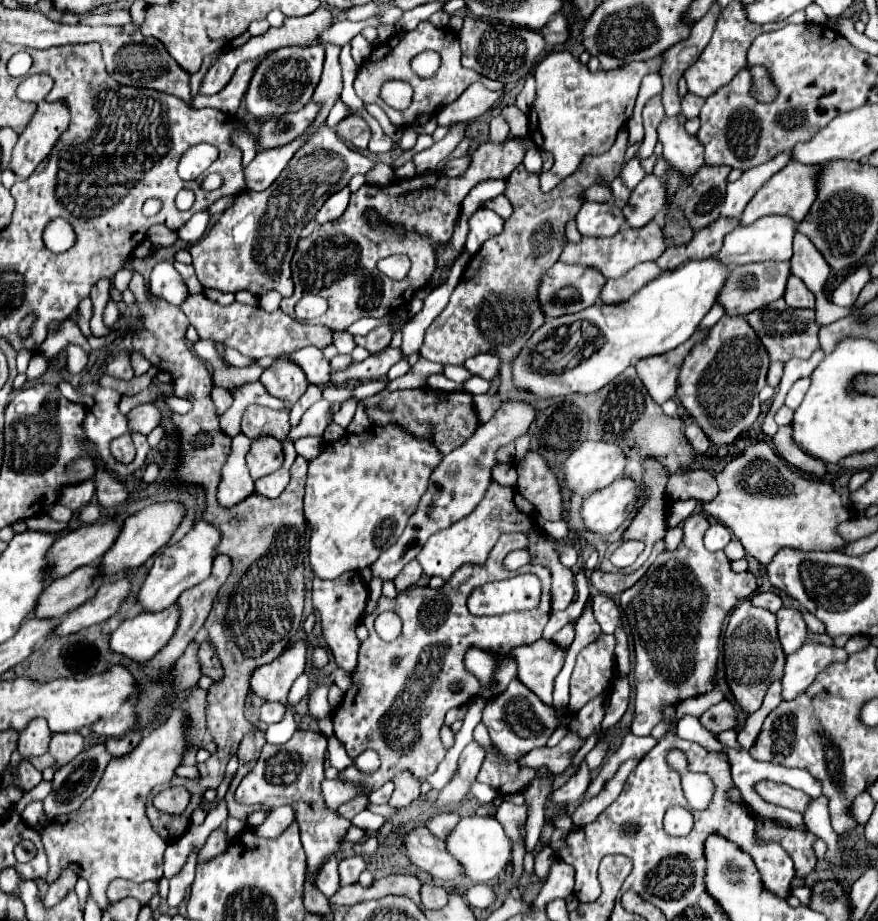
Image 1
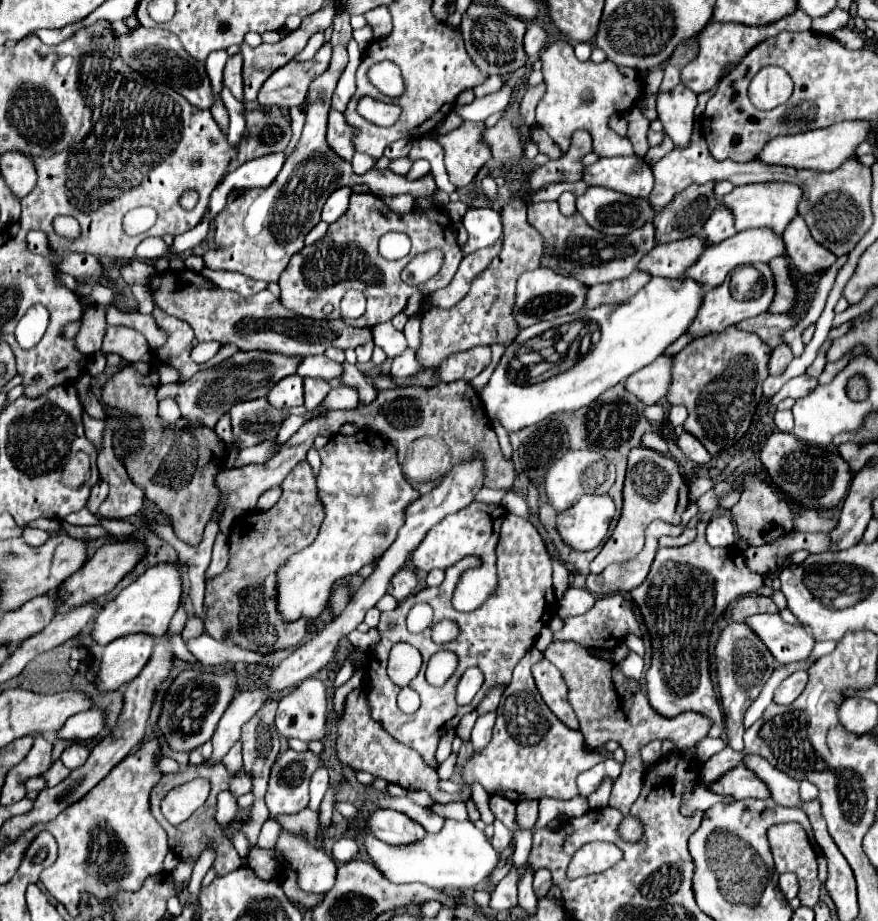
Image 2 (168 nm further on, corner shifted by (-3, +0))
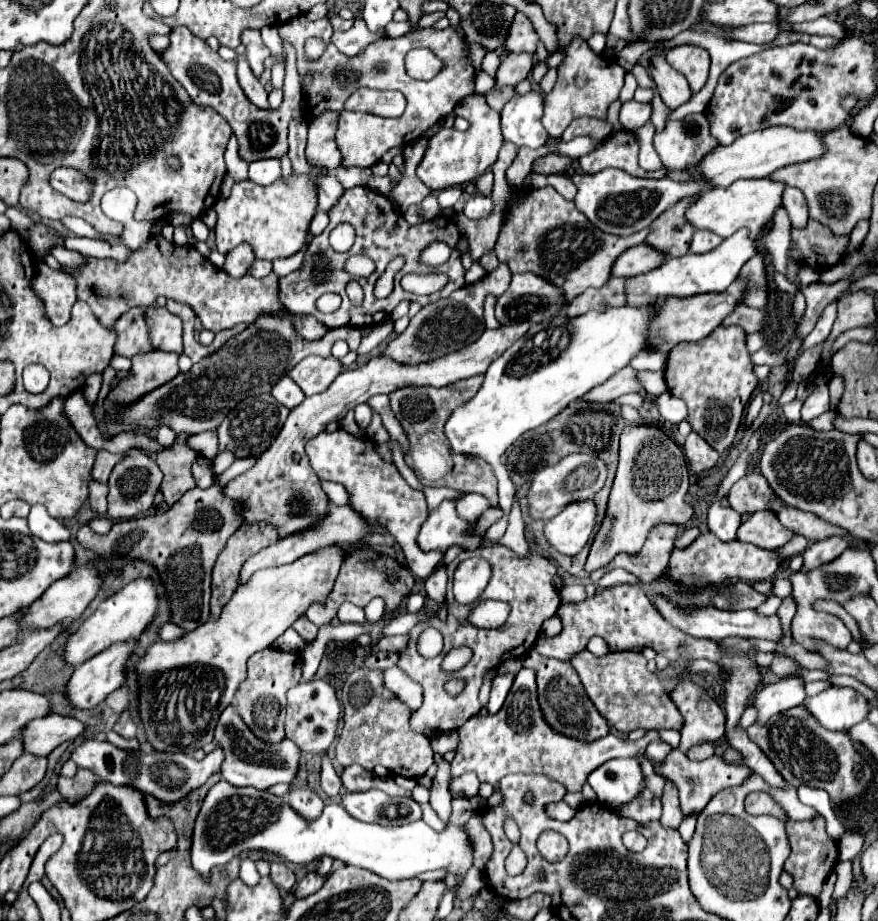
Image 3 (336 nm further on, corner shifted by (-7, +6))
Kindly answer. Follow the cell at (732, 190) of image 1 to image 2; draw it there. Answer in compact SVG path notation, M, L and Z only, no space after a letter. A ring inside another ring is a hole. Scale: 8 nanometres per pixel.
M719 205L715 209L715 213L709 217L709 221L705 223L707 245L721 243L723 239L727 239L735 233L737 233L737 229L733 225L733 213L729 213L729 209L725 209L725 205Z

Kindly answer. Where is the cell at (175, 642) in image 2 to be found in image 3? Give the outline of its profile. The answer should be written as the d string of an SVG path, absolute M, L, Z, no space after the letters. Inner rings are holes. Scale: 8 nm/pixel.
M135 579L127 587L117 591L113 597L105 599L97 607L97 611L91 617L87 617L77 627L77 631L73 631L67 637L67 643L63 647L61 657L69 665L77 667L77 665L85 663L87 659L91 659L93 655L111 647L113 643L123 643L123 641L129 641L129 639L137 639L143 633L143 629L147 627L147 623L155 617L155 611L157 611L157 593L155 593L153 583L149 579Z

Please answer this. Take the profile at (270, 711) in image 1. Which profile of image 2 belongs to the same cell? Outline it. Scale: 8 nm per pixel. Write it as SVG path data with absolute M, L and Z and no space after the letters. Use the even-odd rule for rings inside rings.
M311 677L279 699L275 725L283 737L313 741L325 737L325 685Z

